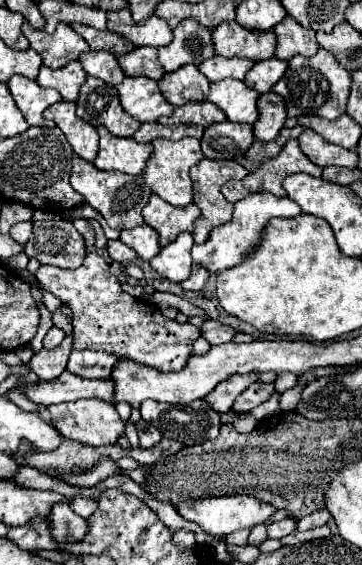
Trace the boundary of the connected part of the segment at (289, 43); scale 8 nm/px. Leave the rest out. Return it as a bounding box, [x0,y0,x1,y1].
[273,16,319,60]

